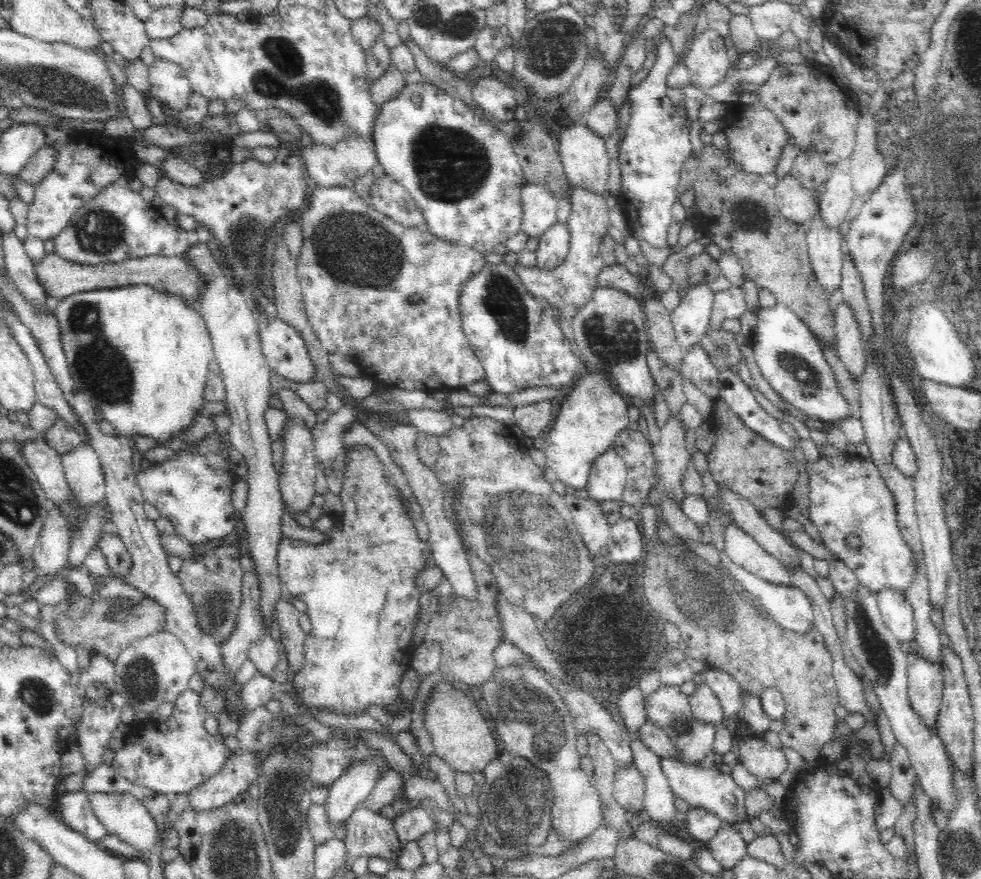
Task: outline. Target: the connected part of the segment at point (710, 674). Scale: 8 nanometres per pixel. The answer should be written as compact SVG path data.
M705 666L702 674L705 685L718 699L724 722L732 726L733 720L742 705L739 684L733 678L727 676L725 672L718 672L709 668L709 666Z

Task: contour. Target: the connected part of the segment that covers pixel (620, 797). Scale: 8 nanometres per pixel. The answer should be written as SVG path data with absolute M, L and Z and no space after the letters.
M618 766L613 779L613 797L619 808L642 812L645 783L639 770L635 766Z

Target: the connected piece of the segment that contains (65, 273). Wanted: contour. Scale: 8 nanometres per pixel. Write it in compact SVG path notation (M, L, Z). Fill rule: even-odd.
M56 253L47 254L40 264L34 266L40 283L46 287L48 295L55 300L70 294L84 293L99 289L112 289L120 286L149 286L158 293L178 297L188 306L198 306L206 288L206 275L194 263L188 253L175 255L150 255L126 261L82 265L64 260Z

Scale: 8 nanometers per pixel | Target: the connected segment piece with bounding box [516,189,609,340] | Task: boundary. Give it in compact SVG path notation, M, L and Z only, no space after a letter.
M574 189L571 201L572 207L570 215L565 222L565 227L569 234L569 251L566 258L562 261L562 264L559 264L554 270L548 270L548 272L543 272L543 270L538 270L535 267L524 267L520 265L516 268L516 272L522 284L532 295L544 296L544 299L548 300L548 303L553 306L553 312L555 312L555 314L558 315L558 319L560 319L559 326L564 336L572 340L571 318L584 306L584 302L587 302L587 298L590 298L592 291L596 288L595 276L597 272L605 266L599 257L598 241L602 235L608 234L609 210L606 205L605 196L602 197L597 196L597 194L586 193L585 190Z

